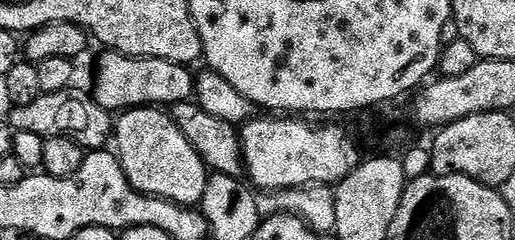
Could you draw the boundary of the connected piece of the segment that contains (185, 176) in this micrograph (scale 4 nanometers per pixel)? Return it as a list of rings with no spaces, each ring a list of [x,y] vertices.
[[[142,107],[124,110],[115,121],[115,152],[123,171],[140,193],[149,197],[161,197],[176,205],[200,206],[207,191],[211,173],[195,147],[179,131],[172,116],[161,107]]]

